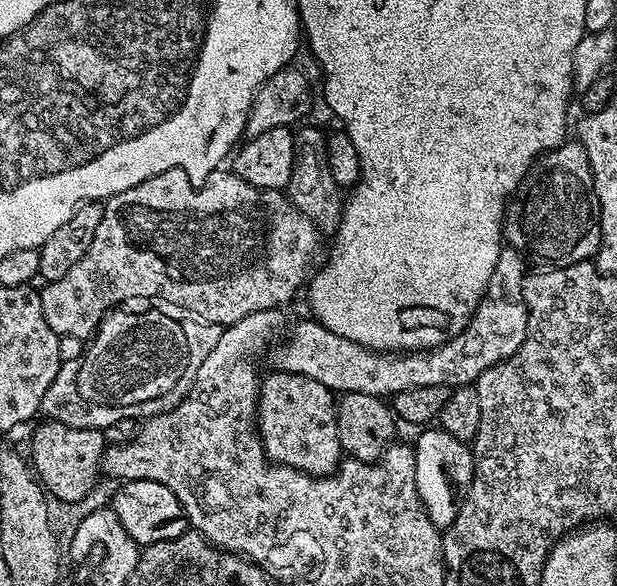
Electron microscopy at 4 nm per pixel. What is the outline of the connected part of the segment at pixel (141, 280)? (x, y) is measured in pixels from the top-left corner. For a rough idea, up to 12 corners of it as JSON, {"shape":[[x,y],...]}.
{"shape":[[171,169],[39,290],[59,337],[135,297],[288,307],[322,234],[281,190]]}

